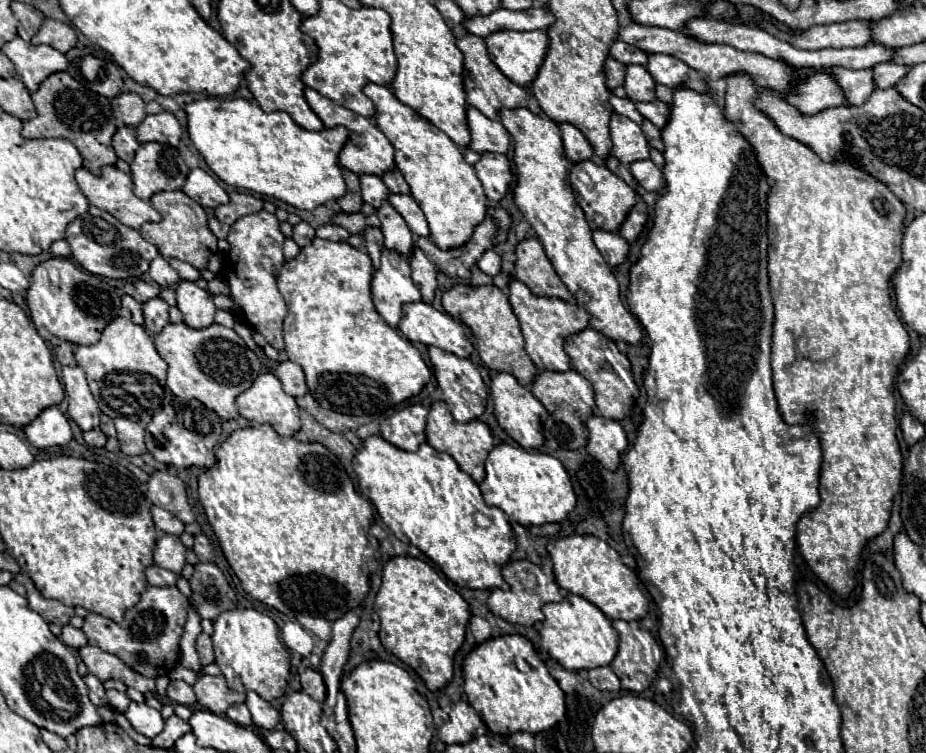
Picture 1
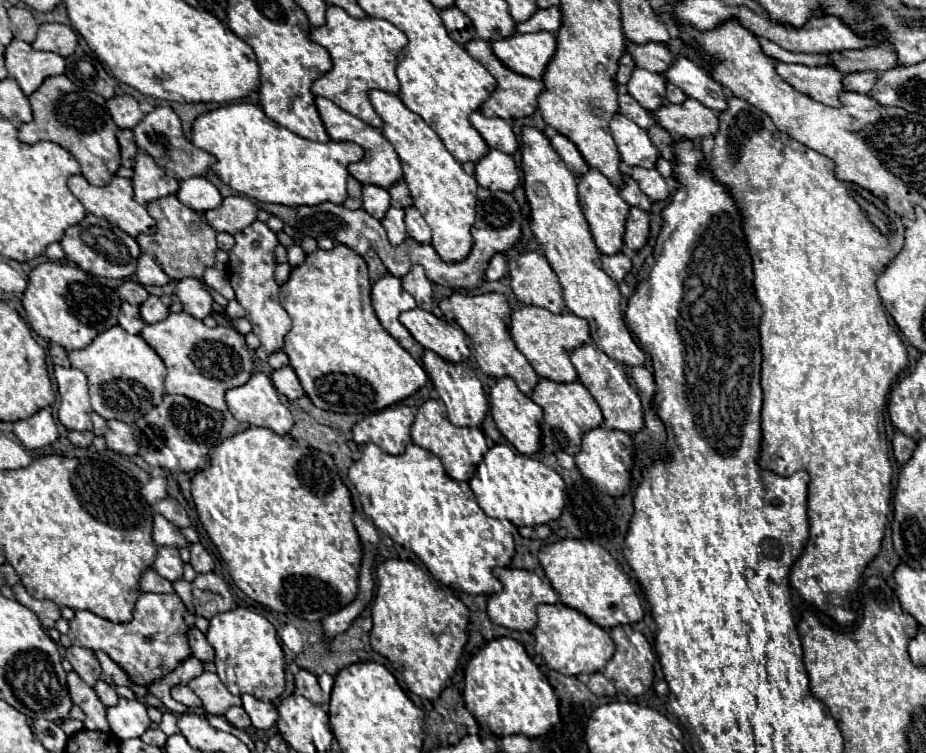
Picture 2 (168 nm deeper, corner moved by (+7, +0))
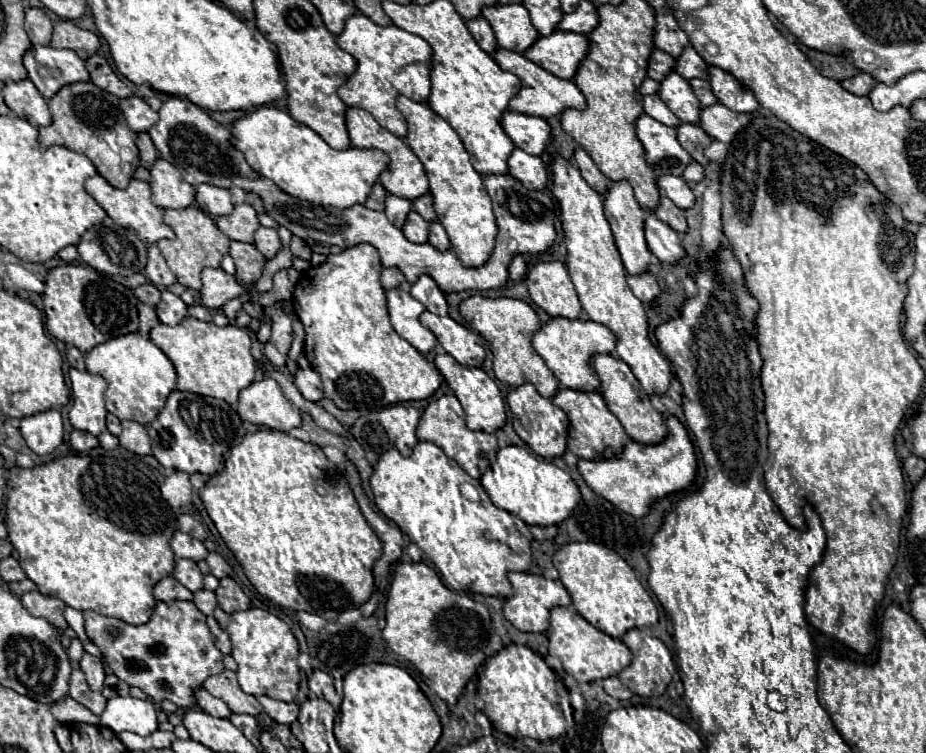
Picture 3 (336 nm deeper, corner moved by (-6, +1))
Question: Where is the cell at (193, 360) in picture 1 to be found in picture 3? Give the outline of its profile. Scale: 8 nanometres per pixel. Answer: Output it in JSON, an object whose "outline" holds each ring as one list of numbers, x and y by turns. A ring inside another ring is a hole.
{"outline":[[192,316,182,320,176,326,158,324,150,330,150,340,170,358,178,374,178,390,194,392,200,396,226,400,230,406,236,406,238,392,252,384,256,372,256,360,250,352,252,338,248,330,228,324,224,328,202,322]]}

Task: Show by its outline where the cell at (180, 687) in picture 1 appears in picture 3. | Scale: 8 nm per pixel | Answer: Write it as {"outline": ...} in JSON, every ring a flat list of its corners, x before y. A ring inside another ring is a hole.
{"outline":[[200,688,200,690,196,692,196,702,198,702,198,706,200,706,204,712,208,712,208,714,214,716,214,718,230,718,230,716,232,716,230,708,228,708,222,700,218,700,218,698,214,698,212,694,208,694,204,688]]}

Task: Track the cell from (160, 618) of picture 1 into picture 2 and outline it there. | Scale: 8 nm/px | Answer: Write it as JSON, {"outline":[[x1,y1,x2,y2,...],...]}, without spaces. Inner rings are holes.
{"outline":[[143,593,133,607,133,619,129,623,111,623,91,611,75,611,67,635,73,645,107,653,135,685,151,685,191,655,183,611,185,605,177,593]]}

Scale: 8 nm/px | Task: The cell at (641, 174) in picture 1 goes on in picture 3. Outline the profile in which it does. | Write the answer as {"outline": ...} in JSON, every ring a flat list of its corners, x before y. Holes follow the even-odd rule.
{"outline":[[660,176,658,178,660,196,670,198,680,210,688,210,694,206,694,194,688,188,686,180,680,176]]}

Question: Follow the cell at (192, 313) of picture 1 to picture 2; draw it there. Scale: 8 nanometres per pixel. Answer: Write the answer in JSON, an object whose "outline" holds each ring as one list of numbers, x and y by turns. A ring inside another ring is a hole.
{"outline":[[197,279,177,281,175,295,179,297,179,301,183,305,183,311,189,313,191,317,203,321,207,315,211,315,213,299,211,299,209,291,201,285,201,281,197,281]]}

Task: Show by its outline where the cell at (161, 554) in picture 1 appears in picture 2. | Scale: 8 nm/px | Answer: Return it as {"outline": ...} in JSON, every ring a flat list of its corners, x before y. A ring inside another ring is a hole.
{"outline":[[159,547,157,549,157,555,155,555,155,563,153,563,153,569,169,579,169,581,175,581,175,579,181,579,183,577,183,561,179,557,179,549,177,547]]}

